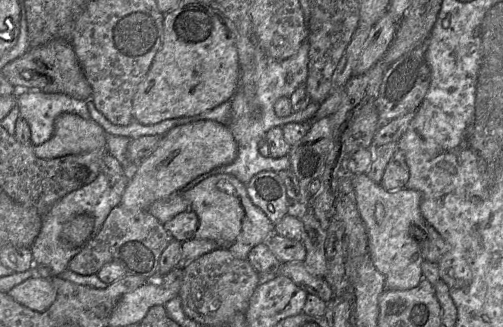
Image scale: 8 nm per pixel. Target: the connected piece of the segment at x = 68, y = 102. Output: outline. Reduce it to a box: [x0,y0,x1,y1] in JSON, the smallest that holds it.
[16,91,91,146]

